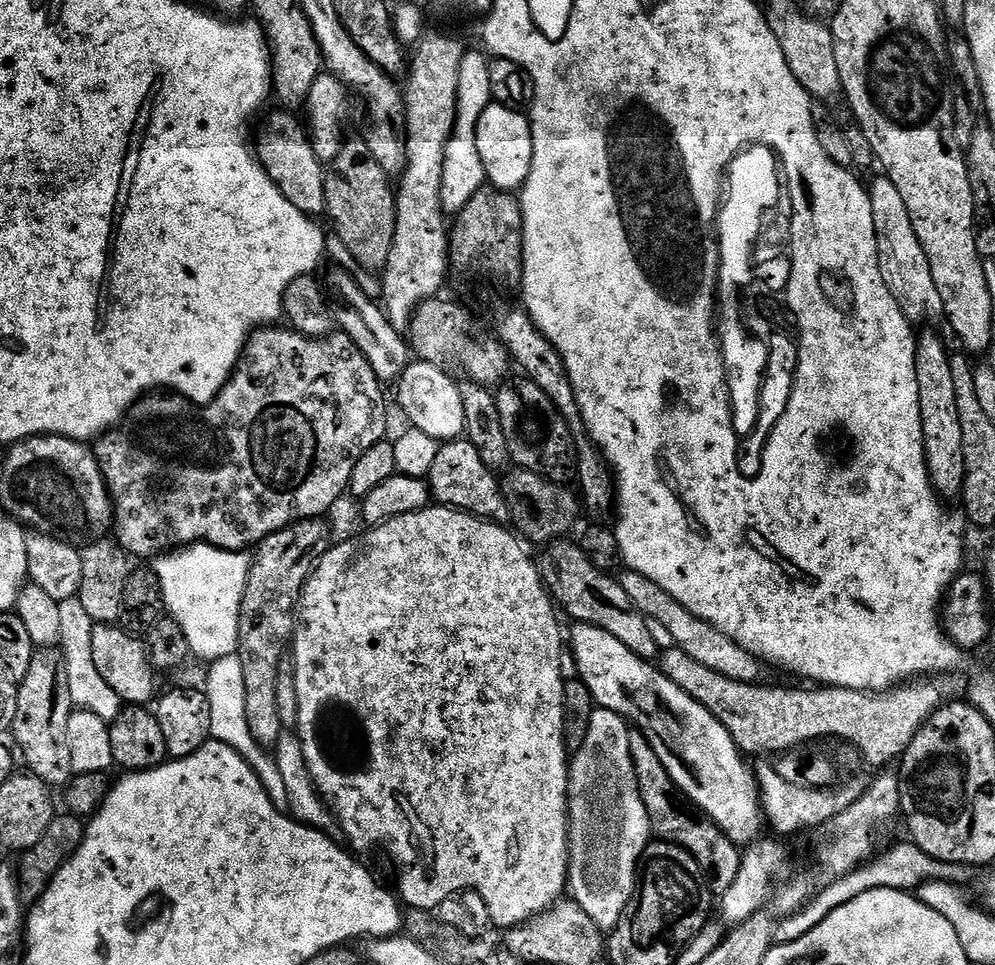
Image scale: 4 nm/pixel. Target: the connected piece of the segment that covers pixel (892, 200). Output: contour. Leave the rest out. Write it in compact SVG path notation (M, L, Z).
M877 175L878 178L869 183L869 196L871 198L871 213L874 215L875 238L878 242L879 269L883 281L894 294L900 308L906 314L909 323L918 324L930 318L941 319L945 307L942 305L942 296L934 285L934 278L930 272L929 259L926 258L922 244L914 234L913 224L910 222L906 202L898 188L890 182L888 176Z

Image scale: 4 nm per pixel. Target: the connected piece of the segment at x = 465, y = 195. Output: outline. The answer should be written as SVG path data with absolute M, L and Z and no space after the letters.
M467 49L459 66L456 120L444 148L440 206L446 216L459 215L466 202L485 185L486 177L477 150L477 126L483 111L492 102L489 57L483 51Z

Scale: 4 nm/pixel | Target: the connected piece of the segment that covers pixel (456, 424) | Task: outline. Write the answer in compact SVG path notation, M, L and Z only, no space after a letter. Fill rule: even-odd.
M411 361L400 375L398 402L410 420L411 427L424 432L437 442L453 441L465 431L465 412L459 387L440 369L424 361Z

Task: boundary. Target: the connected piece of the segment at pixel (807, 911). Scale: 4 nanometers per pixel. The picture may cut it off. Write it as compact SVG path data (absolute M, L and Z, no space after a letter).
M905 840L894 845L882 856L869 859L857 868L838 878L828 887L814 895L807 904L791 916L785 917L784 921L777 923L774 934L779 941L796 940L804 933L808 933L818 922L829 916L838 906L850 902L851 899L860 897L874 889L898 889L900 891L913 891L928 880L946 880L958 882L966 872L965 867L959 863L940 861L922 851L911 840Z

